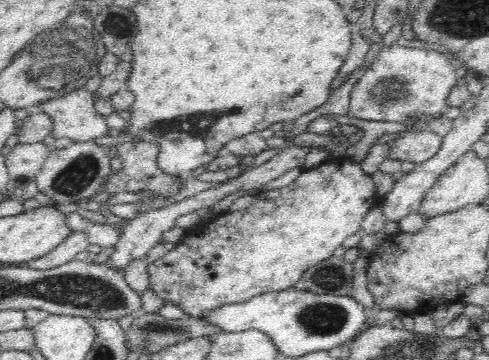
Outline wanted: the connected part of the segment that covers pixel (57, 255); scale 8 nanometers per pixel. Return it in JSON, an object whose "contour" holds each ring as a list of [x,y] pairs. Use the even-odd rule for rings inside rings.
{"contour":[[[73,231],[70,237],[66,237],[60,245],[50,250],[50,253],[21,263],[22,266],[28,266],[30,269],[52,269],[59,265],[64,265],[68,261],[75,259],[78,253],[89,250],[91,245],[86,239],[86,233],[83,231]]]}

